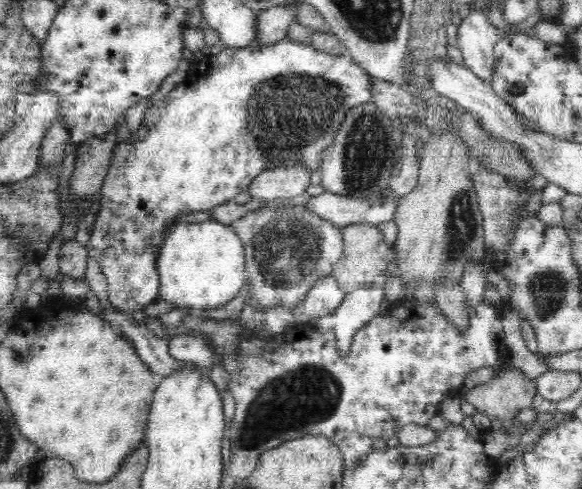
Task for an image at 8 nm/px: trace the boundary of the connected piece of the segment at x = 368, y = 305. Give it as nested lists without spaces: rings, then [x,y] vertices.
[[[381,281],[359,286],[346,292],[343,302],[331,314],[313,322],[319,332],[331,331],[336,336],[337,353],[347,357],[357,332],[380,314],[379,304],[384,297]]]

